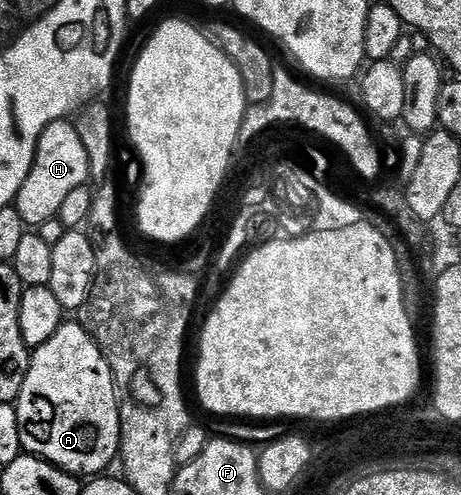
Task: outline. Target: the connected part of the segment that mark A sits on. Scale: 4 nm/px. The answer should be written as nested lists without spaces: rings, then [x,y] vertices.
[[[62,324],[56,331],[56,335],[52,335],[52,339],[48,339],[48,343],[37,346],[31,352],[28,375],[24,379],[24,387],[20,387],[20,395],[16,402],[16,408],[20,423],[20,443],[27,454],[41,457],[44,461],[51,461],[58,469],[63,469],[66,473],[73,473],[82,479],[93,479],[105,474],[109,470],[106,468],[113,461],[115,464],[122,447],[122,424],[120,423],[120,411],[118,410],[118,389],[114,386],[114,376],[112,375],[112,367],[108,367],[108,359],[104,359],[100,347],[92,339],[92,335],[88,330],[86,330],[85,324]]]

